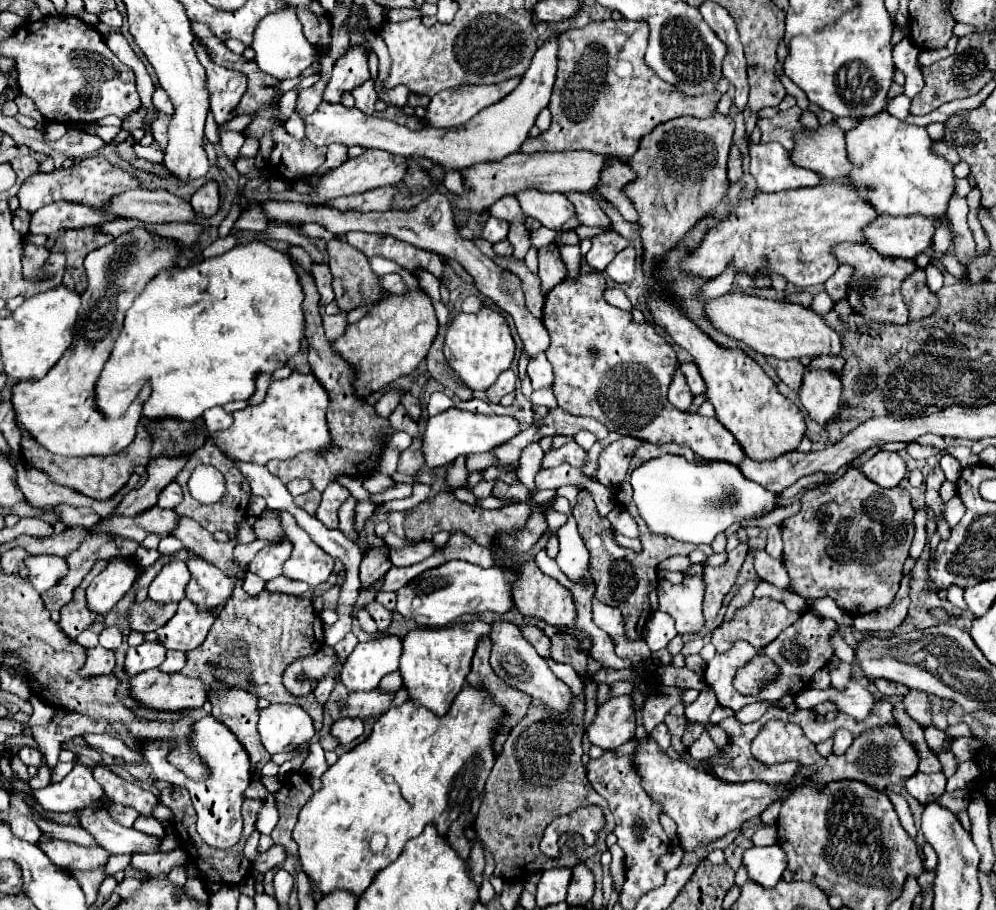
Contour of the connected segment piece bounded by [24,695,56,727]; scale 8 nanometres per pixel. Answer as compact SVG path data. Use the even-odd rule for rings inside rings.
M32 695L30 703L32 703L32 707L34 707L34 713L32 713L32 717L30 717L30 723L28 723L28 725L24 725L24 727L48 725L48 723L54 719L56 711L54 711L54 707L52 707L52 705L44 703L44 701L42 701L42 699L38 699L36 695Z

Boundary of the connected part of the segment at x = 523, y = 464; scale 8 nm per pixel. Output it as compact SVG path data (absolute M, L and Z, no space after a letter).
M532 443L522 451L522 457L520 457L520 463L518 463L518 469L516 469L518 479L530 489L532 495L538 493L538 489L534 485L534 475L540 471L542 459L544 459L544 451L540 449L538 443Z

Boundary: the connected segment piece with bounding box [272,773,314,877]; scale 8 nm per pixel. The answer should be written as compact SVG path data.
M288 773L282 781L282 787L274 793L280 821L272 831L272 839L276 845L284 845L288 849L288 859L280 867L290 871L294 877L297 876L296 865L300 869L300 859L298 859L296 841L292 839L292 827L296 825L298 811L312 797L312 793L314 791L312 791L306 775L302 775L302 773Z

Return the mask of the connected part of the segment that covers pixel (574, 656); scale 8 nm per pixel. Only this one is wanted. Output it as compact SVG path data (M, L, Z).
M554 635L550 639L550 657L560 663L572 665L576 669L576 673L580 675L580 679L586 681L584 673L586 673L588 653L580 651L580 647L576 647L576 639L572 639L570 635Z

